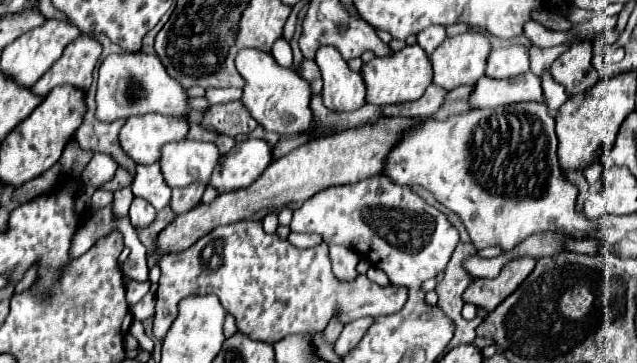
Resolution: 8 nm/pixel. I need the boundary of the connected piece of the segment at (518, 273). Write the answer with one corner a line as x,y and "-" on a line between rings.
518,258
508,262
502,272
488,280
488,278
476,278
464,292
464,302
470,302
474,306
482,306
488,312
494,310
504,298
508,298
534,270
536,258

